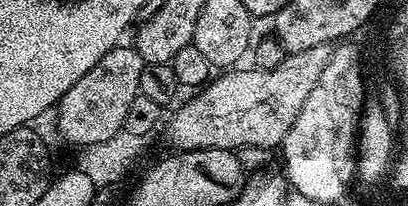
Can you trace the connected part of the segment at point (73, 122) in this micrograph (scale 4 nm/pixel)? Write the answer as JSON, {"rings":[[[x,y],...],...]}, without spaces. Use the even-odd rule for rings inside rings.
{"rings":[[[116,45],[112,51],[105,53],[69,93],[59,98],[55,119],[59,122],[59,131],[71,143],[76,143],[79,149],[97,145],[123,130],[125,113],[133,102],[133,97],[139,93],[141,69],[144,61],[134,46]],[[59,111],[59,112],[58,112]]]}

